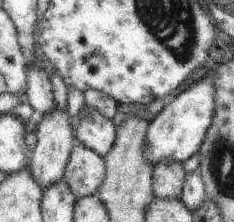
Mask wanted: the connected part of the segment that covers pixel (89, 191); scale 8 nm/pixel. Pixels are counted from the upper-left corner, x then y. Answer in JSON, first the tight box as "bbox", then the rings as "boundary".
{"bbox":[65,142,107,199],"boundary":[[[76,142],[65,179],[80,199],[97,196],[107,179],[106,157],[84,142]]]}

